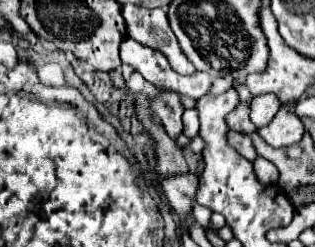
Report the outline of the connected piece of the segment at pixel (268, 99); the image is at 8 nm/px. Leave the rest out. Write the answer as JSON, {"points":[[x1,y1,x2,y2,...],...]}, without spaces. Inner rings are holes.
{"points":[[262,94,262,96,256,96,252,100,250,108,252,108,250,120,256,124,256,128,262,128,276,116,276,112,280,108,280,102,274,94]]}

